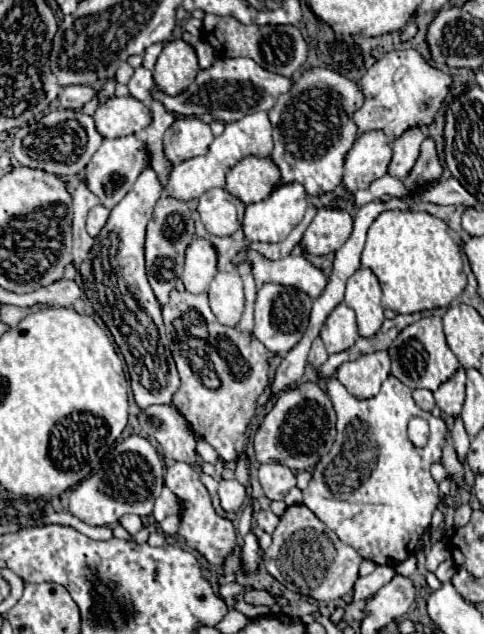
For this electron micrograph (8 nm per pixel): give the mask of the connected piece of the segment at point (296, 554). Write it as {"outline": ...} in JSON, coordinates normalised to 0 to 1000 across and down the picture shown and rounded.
{"outline":[[[630,795],[597,798],[560,849],[564,855],[543,874],[543,893],[601,934],[643,940],[659,950],[684,950],[721,937],[729,921],[742,915],[742,893],[750,886],[742,871],[713,861],[692,842],[684,852],[676,830]]]}

